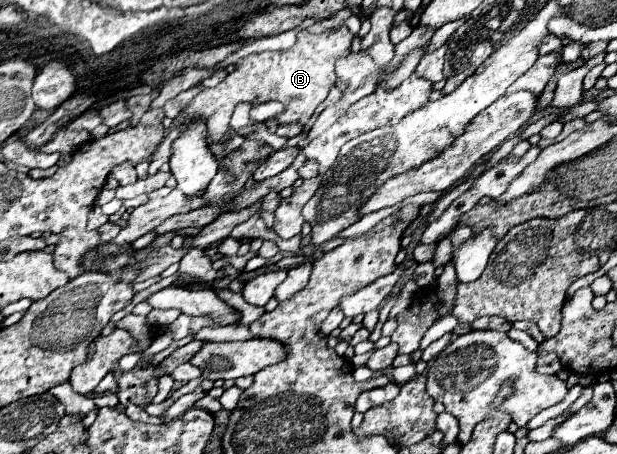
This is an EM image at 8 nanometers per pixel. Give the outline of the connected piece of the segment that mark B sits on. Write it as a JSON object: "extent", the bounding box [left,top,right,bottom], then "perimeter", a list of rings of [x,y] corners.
{"extent":[147,26,353,176],"perimeter":[[[339,26],[333,32],[329,30],[329,32],[323,32],[323,34],[309,34],[307,30],[301,30],[299,36],[297,36],[295,46],[289,48],[289,50],[261,52],[261,54],[251,54],[251,56],[239,60],[235,72],[231,72],[215,88],[203,88],[191,100],[191,104],[183,110],[183,116],[187,118],[187,122],[179,124],[177,128],[173,128],[165,136],[161,146],[151,156],[147,176],[157,174],[161,164],[169,162],[173,140],[179,136],[181,130],[187,128],[187,124],[191,120],[205,120],[207,130],[209,130],[209,142],[223,142],[225,136],[229,134],[229,120],[231,120],[233,108],[239,102],[247,102],[247,104],[255,106],[255,104],[279,100],[287,106],[287,110],[283,114],[275,116],[275,120],[279,124],[293,124],[293,122],[307,124],[309,118],[313,116],[315,108],[327,98],[329,90],[335,86],[335,78],[337,78],[335,76],[335,62],[349,54],[351,40],[353,40],[353,34],[345,26]]]}

